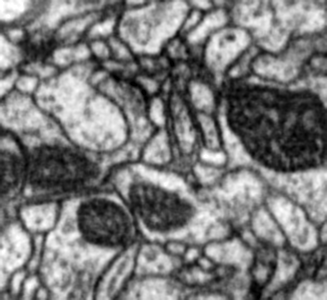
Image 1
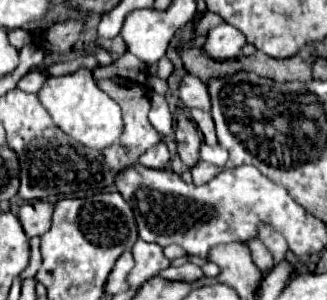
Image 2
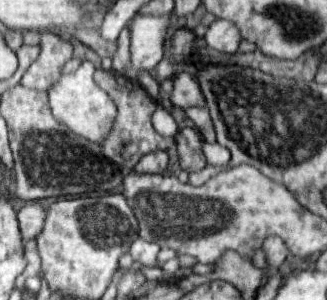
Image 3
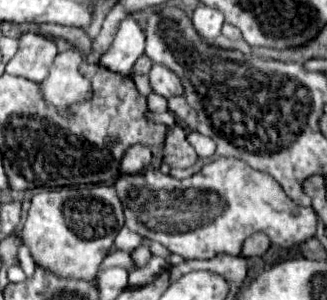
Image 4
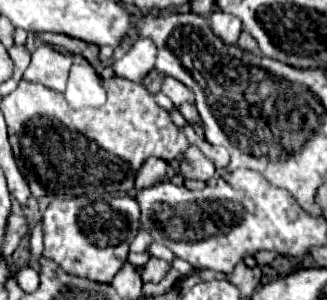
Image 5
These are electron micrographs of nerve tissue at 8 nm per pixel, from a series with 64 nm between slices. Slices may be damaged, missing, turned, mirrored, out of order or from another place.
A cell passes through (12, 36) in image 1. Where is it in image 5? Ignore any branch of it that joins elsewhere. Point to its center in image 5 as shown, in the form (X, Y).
(6, 31)

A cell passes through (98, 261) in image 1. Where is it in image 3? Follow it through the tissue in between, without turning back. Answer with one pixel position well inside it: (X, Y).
(83, 238)

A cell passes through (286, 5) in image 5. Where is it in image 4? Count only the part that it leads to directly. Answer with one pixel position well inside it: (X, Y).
(275, 6)

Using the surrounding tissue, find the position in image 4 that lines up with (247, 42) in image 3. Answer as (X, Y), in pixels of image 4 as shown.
(231, 32)

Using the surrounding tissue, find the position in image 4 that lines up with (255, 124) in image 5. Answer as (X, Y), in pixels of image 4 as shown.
(240, 114)

